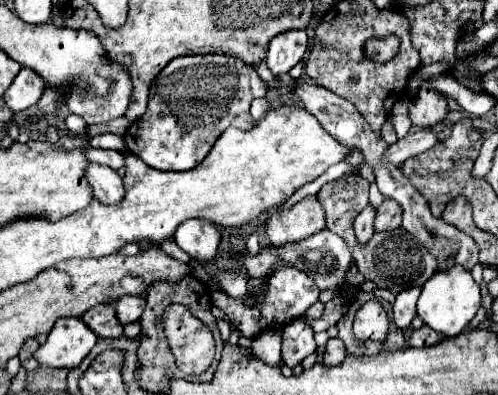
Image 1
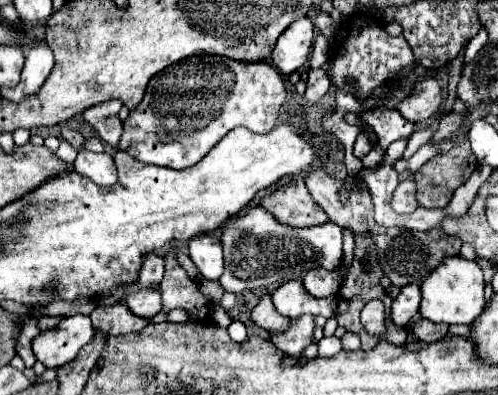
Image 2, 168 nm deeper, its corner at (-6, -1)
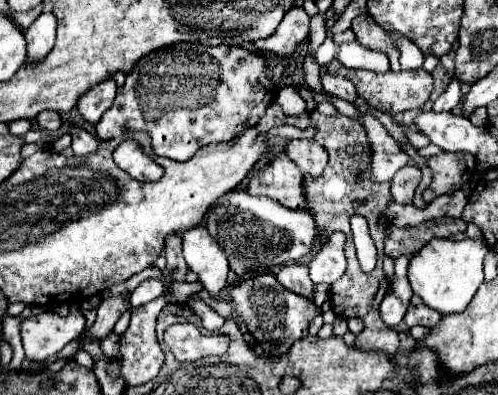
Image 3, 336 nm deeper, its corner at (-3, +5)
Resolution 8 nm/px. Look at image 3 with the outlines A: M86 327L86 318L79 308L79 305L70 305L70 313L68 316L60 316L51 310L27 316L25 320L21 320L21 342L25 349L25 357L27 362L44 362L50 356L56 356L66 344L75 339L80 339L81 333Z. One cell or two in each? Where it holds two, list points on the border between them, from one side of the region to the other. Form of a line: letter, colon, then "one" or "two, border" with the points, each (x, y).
A: one

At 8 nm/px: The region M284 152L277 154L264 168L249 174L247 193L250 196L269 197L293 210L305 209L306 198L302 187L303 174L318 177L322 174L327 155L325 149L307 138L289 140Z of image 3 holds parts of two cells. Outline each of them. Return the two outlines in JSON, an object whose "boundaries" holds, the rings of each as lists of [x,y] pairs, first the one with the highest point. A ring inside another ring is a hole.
{"boundaries":[[[[307,138],[289,140],[284,146],[284,154],[291,161],[295,162],[295,165],[304,172],[313,177],[318,177],[322,174],[327,155],[325,149],[318,146],[315,141]]],[[[279,153],[267,166],[249,174],[247,193],[272,198],[293,210],[305,209],[303,174],[287,154]]]]}

